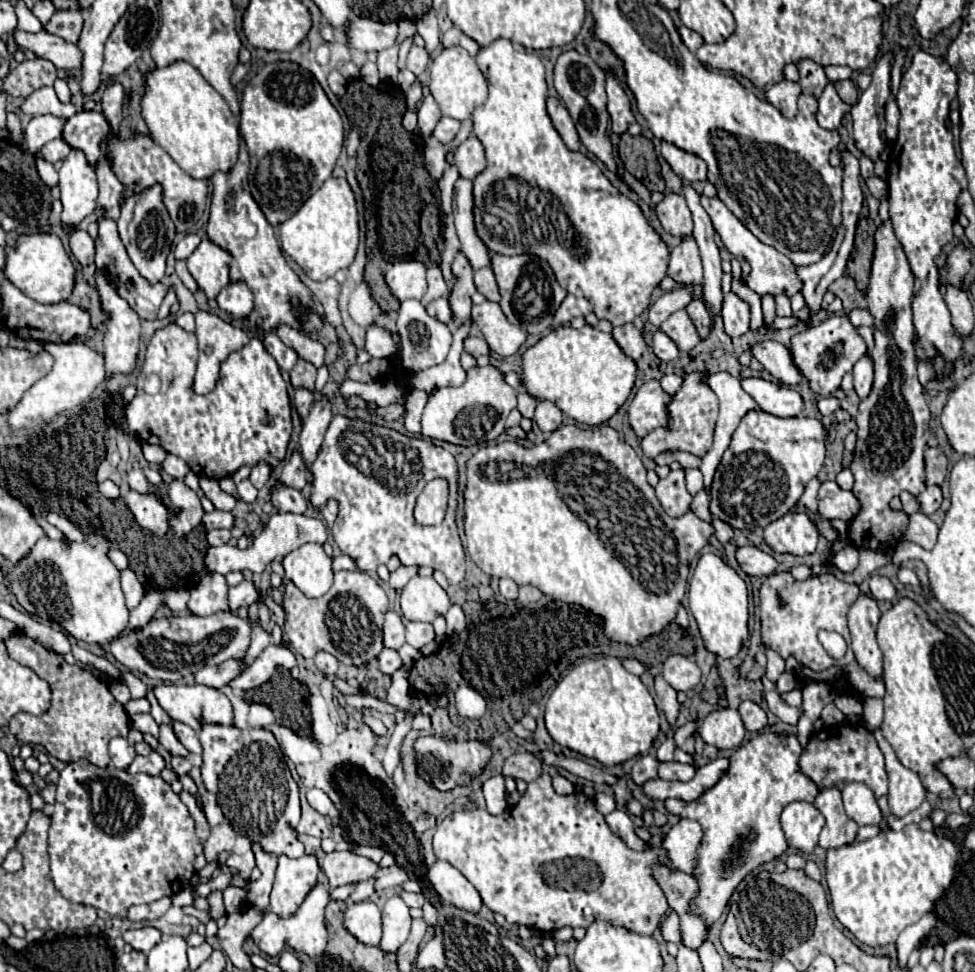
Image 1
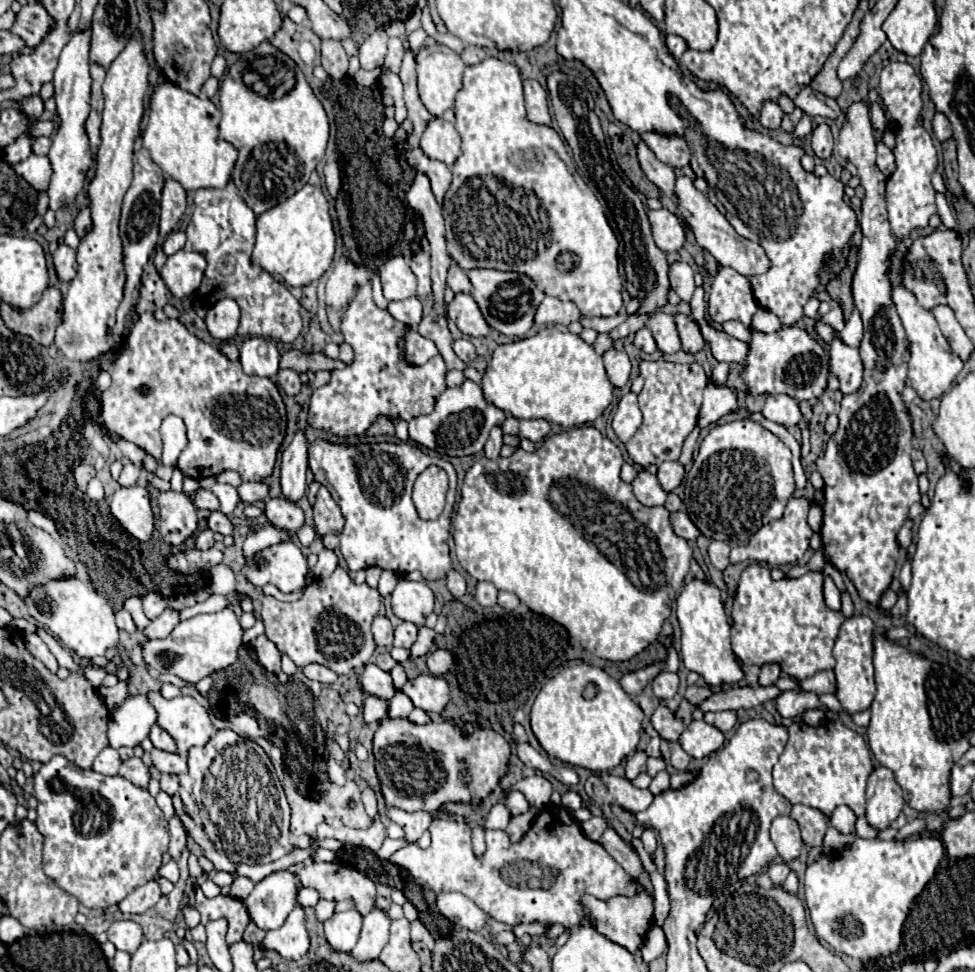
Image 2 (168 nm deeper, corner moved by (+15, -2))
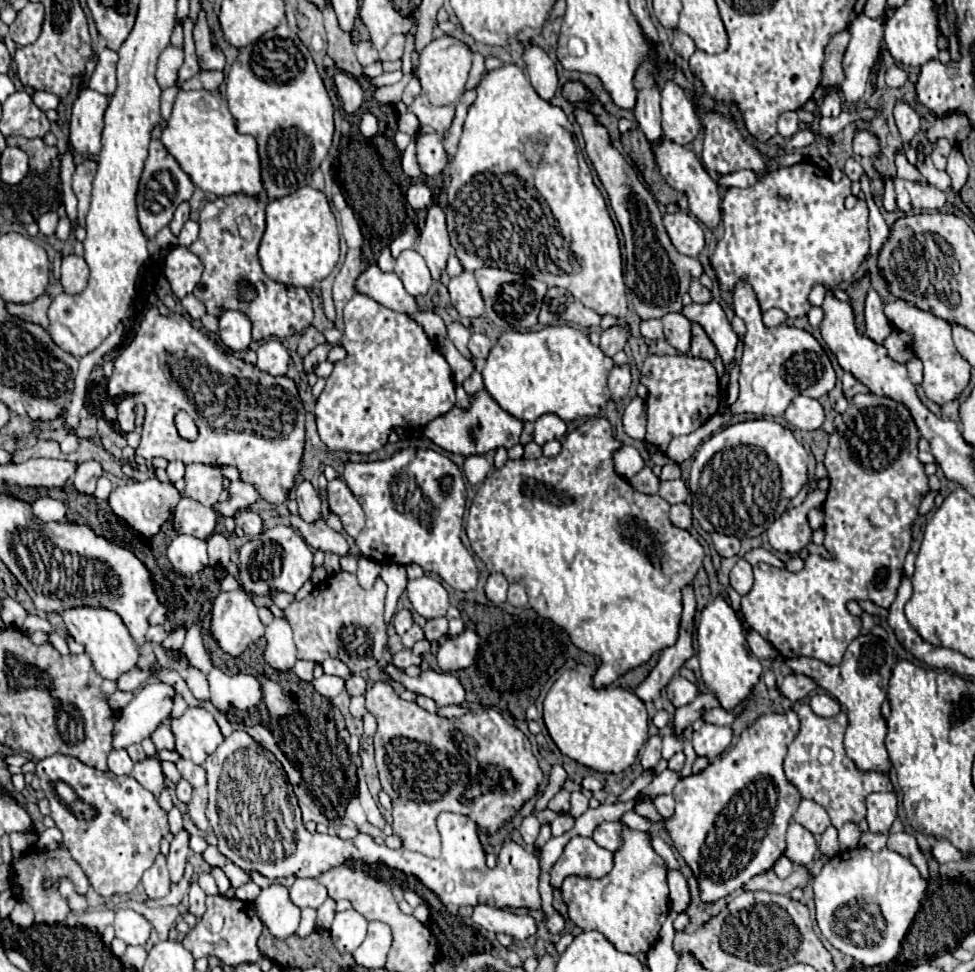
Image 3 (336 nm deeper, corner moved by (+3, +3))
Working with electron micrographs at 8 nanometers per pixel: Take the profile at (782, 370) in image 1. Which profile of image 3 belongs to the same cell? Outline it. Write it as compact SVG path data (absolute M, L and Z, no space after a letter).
M712 299L708 303L692 303L692 305L686 305L682 313L690 321L696 321L704 327L704 331L716 345L718 355L724 359L724 363L734 359L734 349L738 347L740 337L734 333L732 325L726 319L726 313L718 301Z

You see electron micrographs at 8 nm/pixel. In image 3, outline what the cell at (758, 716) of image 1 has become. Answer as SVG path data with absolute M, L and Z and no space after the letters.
M716 707L716 709L710 709L702 715L702 719L706 723L714 723L714 725L732 725L734 719L738 717L736 711L724 711L722 707Z

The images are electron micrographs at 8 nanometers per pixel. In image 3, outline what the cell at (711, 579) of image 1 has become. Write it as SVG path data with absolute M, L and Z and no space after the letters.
M716 595L700 611L700 623L698 623L696 637L698 637L698 659L700 659L702 681L716 693L716 697L720 699L720 705L732 711L734 707L746 701L754 685L760 681L762 665L758 657L750 651L742 635L742 627L736 617L736 611L730 607L730 603L722 595Z

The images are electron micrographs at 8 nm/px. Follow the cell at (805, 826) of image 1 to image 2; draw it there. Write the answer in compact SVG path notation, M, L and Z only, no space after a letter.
M778 816L772 822L770 836L772 836L772 842L776 844L776 850L784 862L790 862L800 856L804 842L800 838L798 824L790 816Z

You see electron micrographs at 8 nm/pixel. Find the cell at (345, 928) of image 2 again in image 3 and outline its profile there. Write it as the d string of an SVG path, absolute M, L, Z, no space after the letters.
M354 909L336 913L334 923L330 927L332 941L340 953L354 953L366 937L368 921Z

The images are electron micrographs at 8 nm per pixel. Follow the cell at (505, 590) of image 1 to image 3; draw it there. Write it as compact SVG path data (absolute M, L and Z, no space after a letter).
M492 573L486 581L486 597L494 603L494 605L502 605L506 601L506 591L508 591L508 581L504 579L504 575L500 573Z

